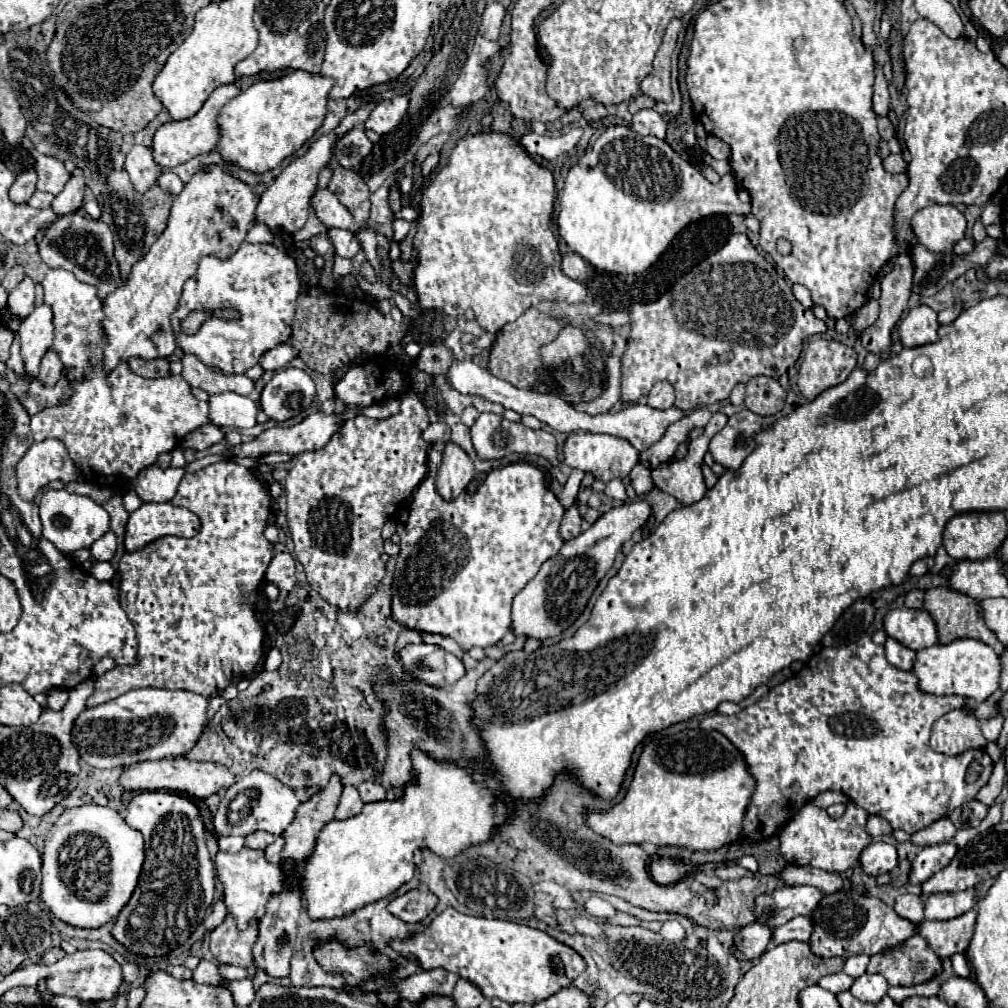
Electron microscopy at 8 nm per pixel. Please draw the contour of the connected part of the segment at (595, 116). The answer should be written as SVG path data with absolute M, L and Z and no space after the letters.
M586 100L586 102L582 102L580 104L580 108L584 110L584 118L588 120L588 122L594 122L594 120L600 120L600 118L604 118L608 112L606 112L606 108L602 106L602 104L596 104L594 100Z

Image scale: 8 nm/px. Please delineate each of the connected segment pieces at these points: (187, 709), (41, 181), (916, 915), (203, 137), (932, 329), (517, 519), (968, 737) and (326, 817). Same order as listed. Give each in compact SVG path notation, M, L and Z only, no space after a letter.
M138 688L120 698L86 708L76 718L76 746L80 758L94 768L124 768L136 762L176 758L194 748L208 722L210 698L188 690Z
M28 137L22 140L21 145L28 149L34 156L34 170L36 170L36 174L38 174L38 184L36 184L36 188L42 190L42 192L58 194L58 192L64 188L64 184L68 182L68 178L70 178L70 174L68 174L68 170L64 168L64 164L62 164L60 160L56 160L56 158L38 154Z
M902 894L896 898L894 910L902 918L908 918L910 922L922 922L924 920L924 898L916 894Z
M226 84L226 86L218 86L210 98L204 102L204 106L200 108L200 112L196 112L192 118L188 120L180 120L180 122L168 122L164 126L158 128L158 132L154 134L154 160L162 166L162 168L174 168L178 164L188 162L190 158L198 156L198 154L208 154L214 152L218 148L218 140L220 140L220 126L216 122L222 106L226 102L230 102L236 94L240 94L240 88L236 84Z
M918 306L914 310L908 312L908 316L900 322L898 330L900 330L900 342L902 346L906 344L906 348L914 348L914 346L924 346L924 344L932 344L938 340L938 320L936 320L936 312L928 306Z
M430 450L428 454L428 474L426 478L418 484L418 488L414 490L412 494L412 502L408 506L408 516L404 518L398 518L398 534L400 534L400 554L398 554L398 562L396 562L396 570L394 570L394 584L392 584L392 618L404 626L404 628L410 628L410 630L418 630L418 632L428 632L428 634L442 634L442 636L448 636L452 640L456 640L460 644L460 648L464 652L468 652L470 648L474 646L480 646L480 648L488 648L488 646L494 646L496 642L500 642L500 638L510 630L510 606L512 606L512 598L528 584L528 580L532 580L540 566L556 556L564 544L564 540L560 538L560 522L564 518L564 508L562 504L558 502L558 498L552 494L552 490L546 488L544 484L544 474L540 468L532 466L532 464L508 464L504 468L498 468L498 470L492 470L484 484L474 492L474 494L468 494L464 492L458 500L452 500L452 502L446 502L438 496L436 492L436 474L440 470L440 462L442 462L442 452L438 450Z
M952 710L940 716L932 726L930 746L940 754L964 754L964 750L982 750L986 740L980 732L978 720L964 710Z
M332 776L330 784L318 792L308 802L300 804L296 810L296 818L284 830L286 846L282 850L282 860L304 860L314 848L316 834L324 824L334 820L334 812L338 806L338 798L342 792L342 784L338 776Z

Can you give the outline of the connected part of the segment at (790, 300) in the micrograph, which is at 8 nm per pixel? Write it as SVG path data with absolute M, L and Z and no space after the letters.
M732 234L726 242L724 248L720 248L718 252L714 252L710 258L706 258L704 262L700 262L698 266L694 266L686 276L682 276L674 288L670 292L666 292L660 300L650 302L650 304L634 304L632 306L632 332L630 332L630 340L628 340L628 348L626 354L622 358L622 400L624 402L636 402L642 396L646 396L650 392L650 388L658 382L658 380L668 380L674 390L676 390L676 406L682 410L694 410L696 406L708 406L714 404L718 400L726 400L732 392L732 388L738 382L748 382L754 376L770 376L770 378L780 378L784 372L788 372L790 366L796 364L798 360L798 346L802 344L802 338L812 336L812 334L820 334L826 332L826 324L824 320L818 320L810 310L804 310L802 304L794 298L792 288L786 284L784 278L778 278L776 268L758 254L758 250L752 246L752 242L748 240L746 234Z

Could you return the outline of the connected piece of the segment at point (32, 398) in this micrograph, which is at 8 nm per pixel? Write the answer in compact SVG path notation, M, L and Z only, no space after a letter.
M16 340L12 344L10 352L12 352L12 356L8 358L6 366L12 368L16 374L12 392L16 394L18 402L26 408L28 416L38 414L44 408L52 408L52 406L60 406L60 404L68 402L68 398L72 396L72 386L76 384L74 380L68 378L68 370L62 372L60 380L54 386L44 386L44 382L40 382L38 378L28 378L28 374L24 374L24 362L22 362Z

